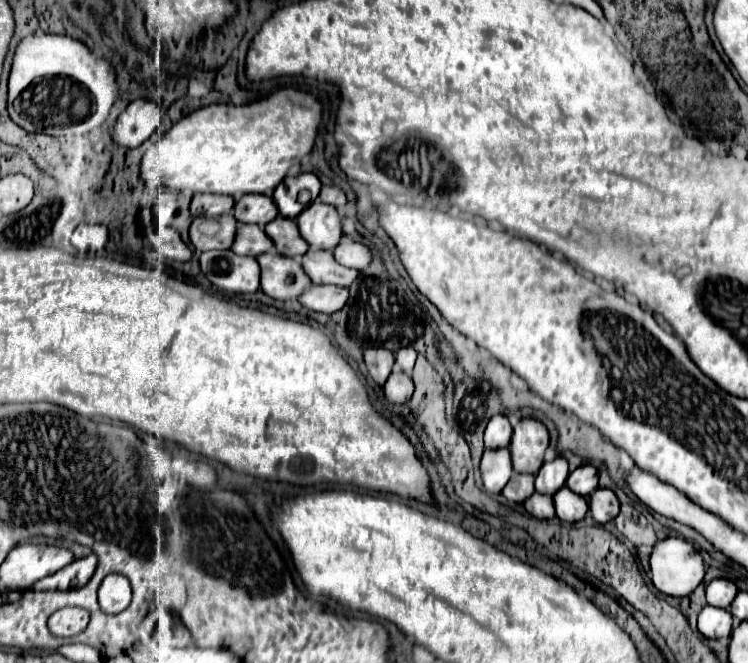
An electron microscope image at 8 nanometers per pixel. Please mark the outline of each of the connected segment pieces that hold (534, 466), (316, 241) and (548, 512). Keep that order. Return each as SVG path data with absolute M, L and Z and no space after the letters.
M532 417L520 419L518 425L514 427L512 443L508 447L512 453L514 471L536 475L544 463L544 453L548 443L550 443L550 433L542 421Z
M320 201L312 203L310 207L306 207L300 213L298 227L300 227L302 237L308 239L312 249L332 251L344 235L342 219L340 219L336 207L324 205Z
M534 493L528 497L528 501L524 501L524 507L530 515L534 515L538 519L552 519L554 517L554 503L552 503L550 495Z

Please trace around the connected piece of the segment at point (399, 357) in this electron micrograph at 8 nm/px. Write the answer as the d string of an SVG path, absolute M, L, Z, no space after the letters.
M404 347L404 349L400 349L398 353L396 353L396 363L402 367L402 371L404 373L412 373L412 367L414 367L414 363L416 363L416 349L412 349L412 347Z

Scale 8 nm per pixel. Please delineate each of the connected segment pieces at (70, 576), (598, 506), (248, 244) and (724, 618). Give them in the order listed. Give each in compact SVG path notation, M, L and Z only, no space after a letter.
M90 554L87 557L75 560L72 565L60 569L58 573L36 581L30 589L36 589L36 591L78 589L88 583L95 572L97 563L98 559L96 555Z
M598 487L592 495L590 495L590 511L592 511L592 517L598 521L598 523L608 523L612 521L618 511L620 511L620 503L618 503L618 497L612 489L602 489Z
M242 224L237 228L232 251L236 255L260 257L272 247L272 239L268 239L268 235L264 235L264 231L258 225Z
M706 605L698 615L698 631L706 639L728 639L732 633L732 615L726 609Z

